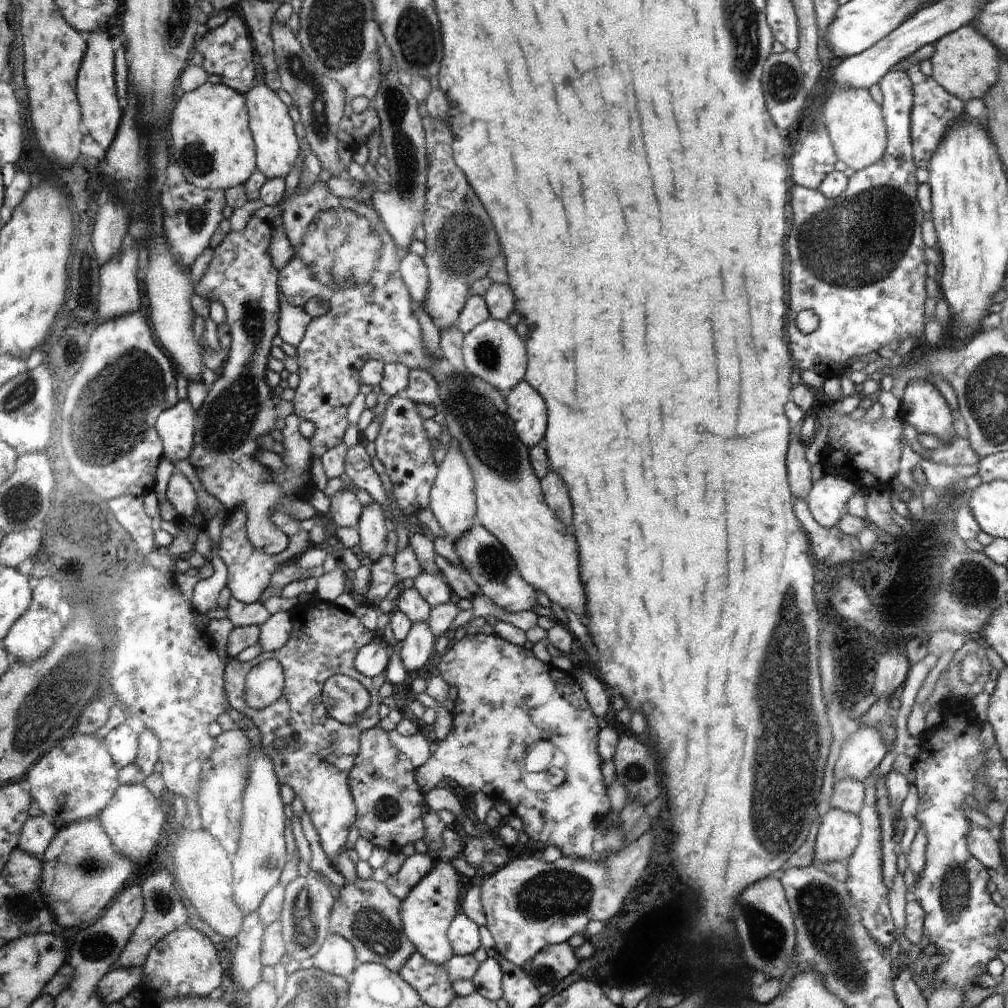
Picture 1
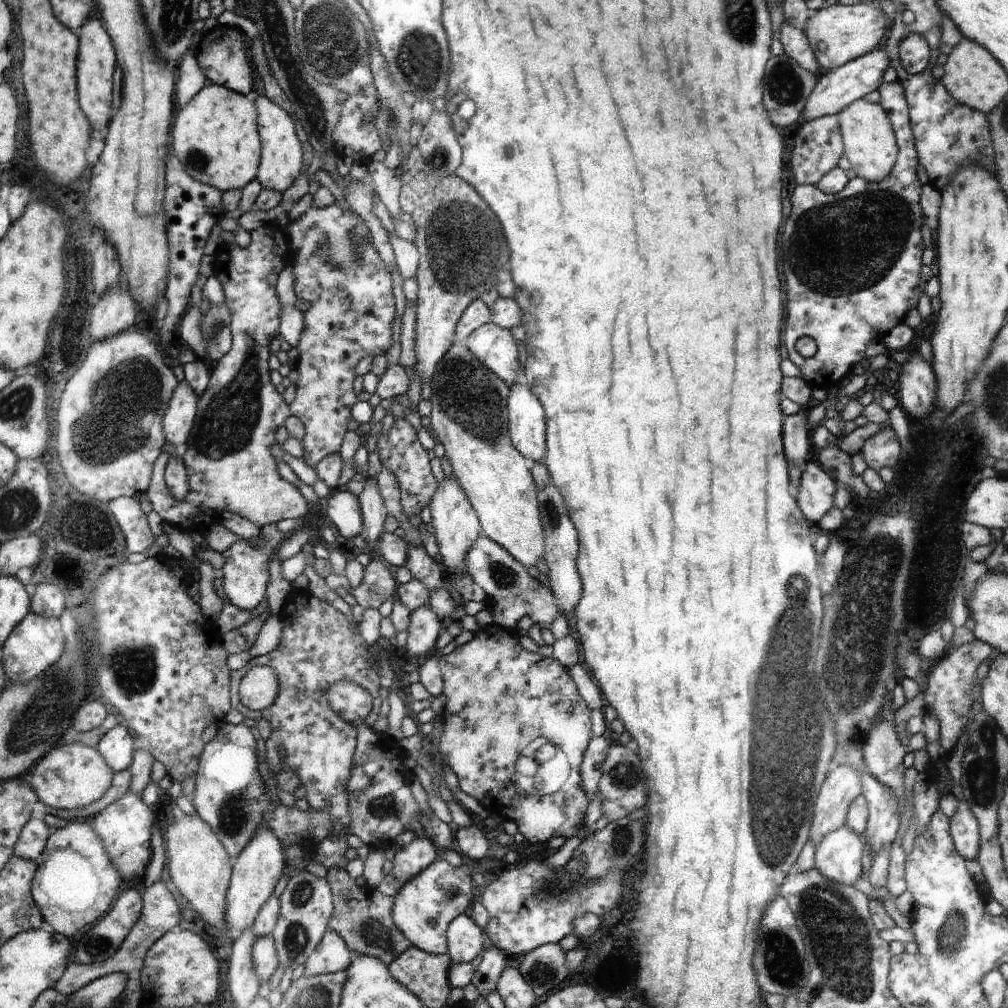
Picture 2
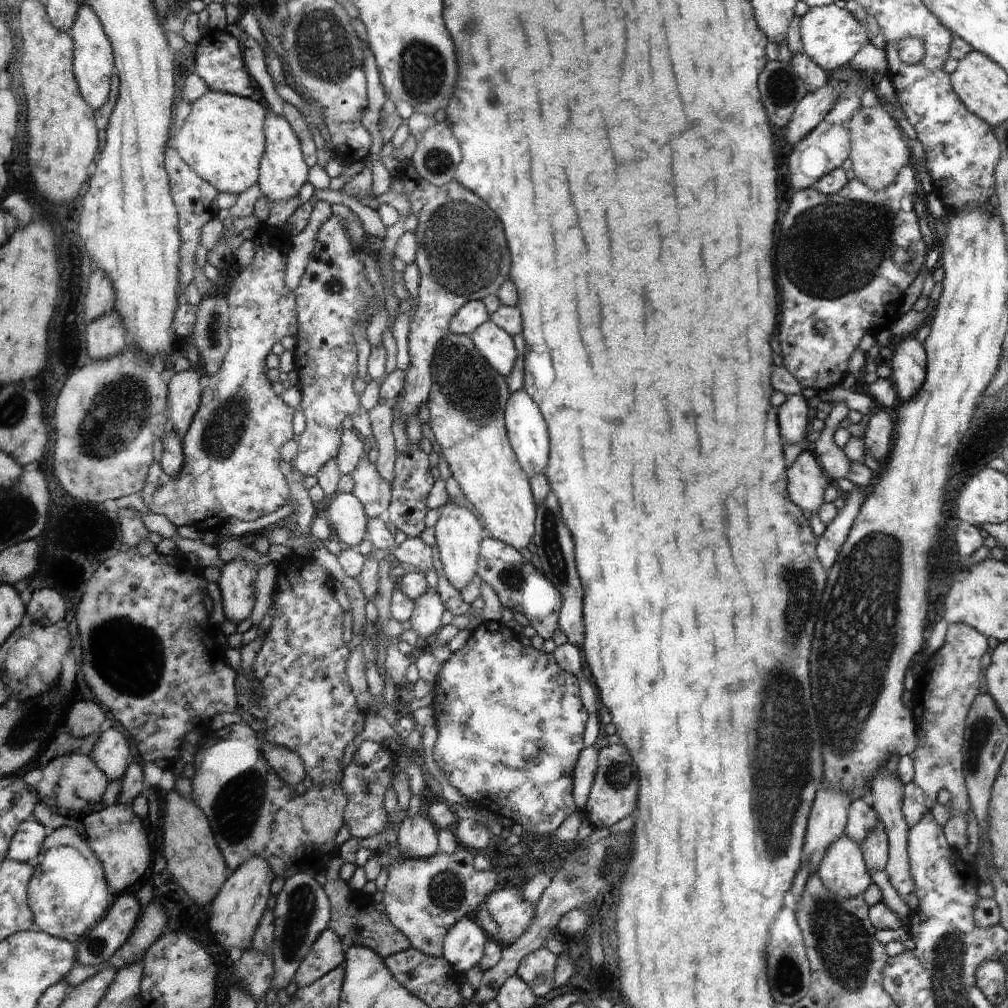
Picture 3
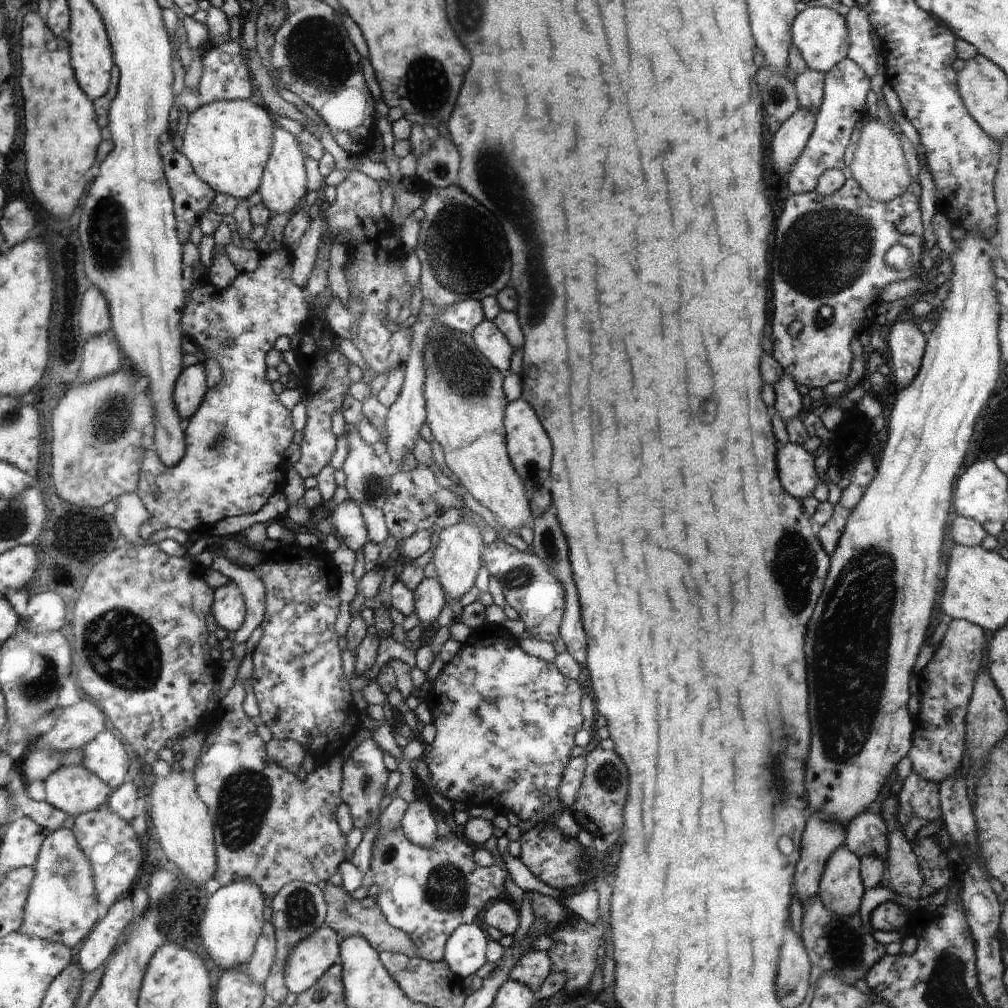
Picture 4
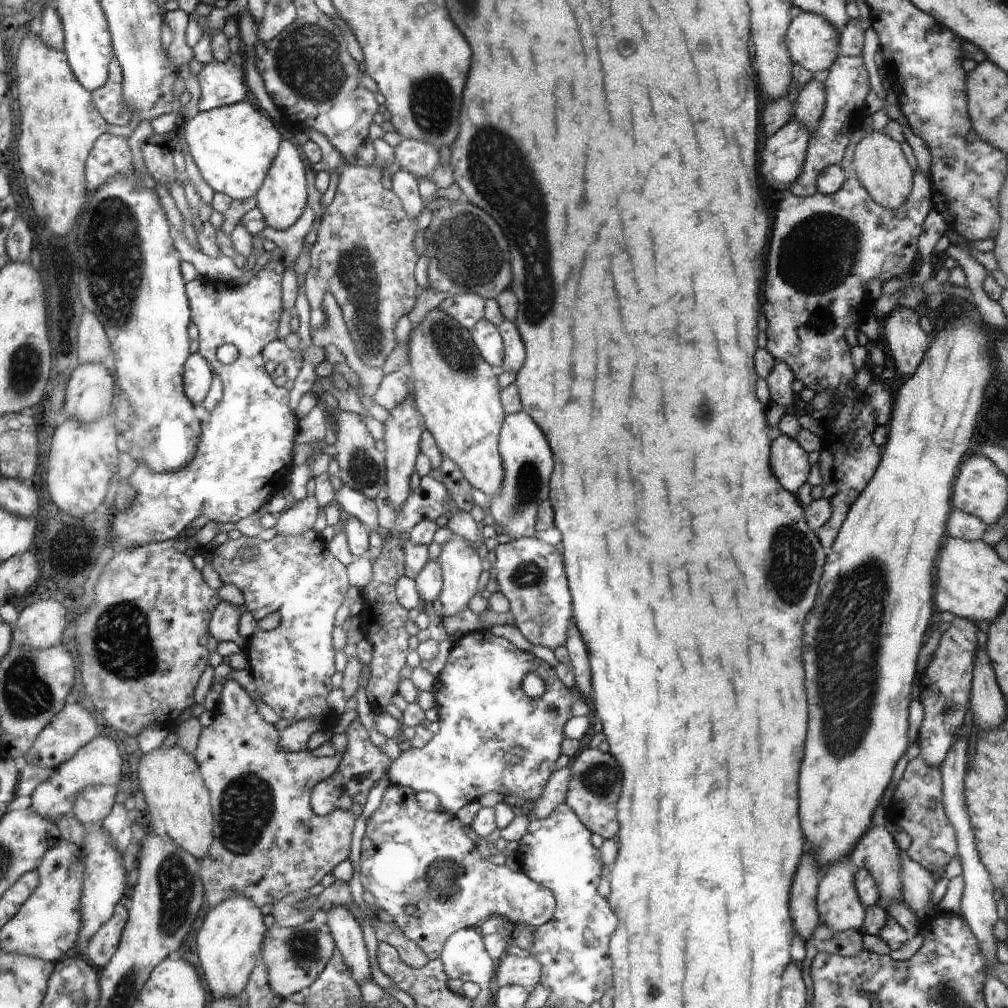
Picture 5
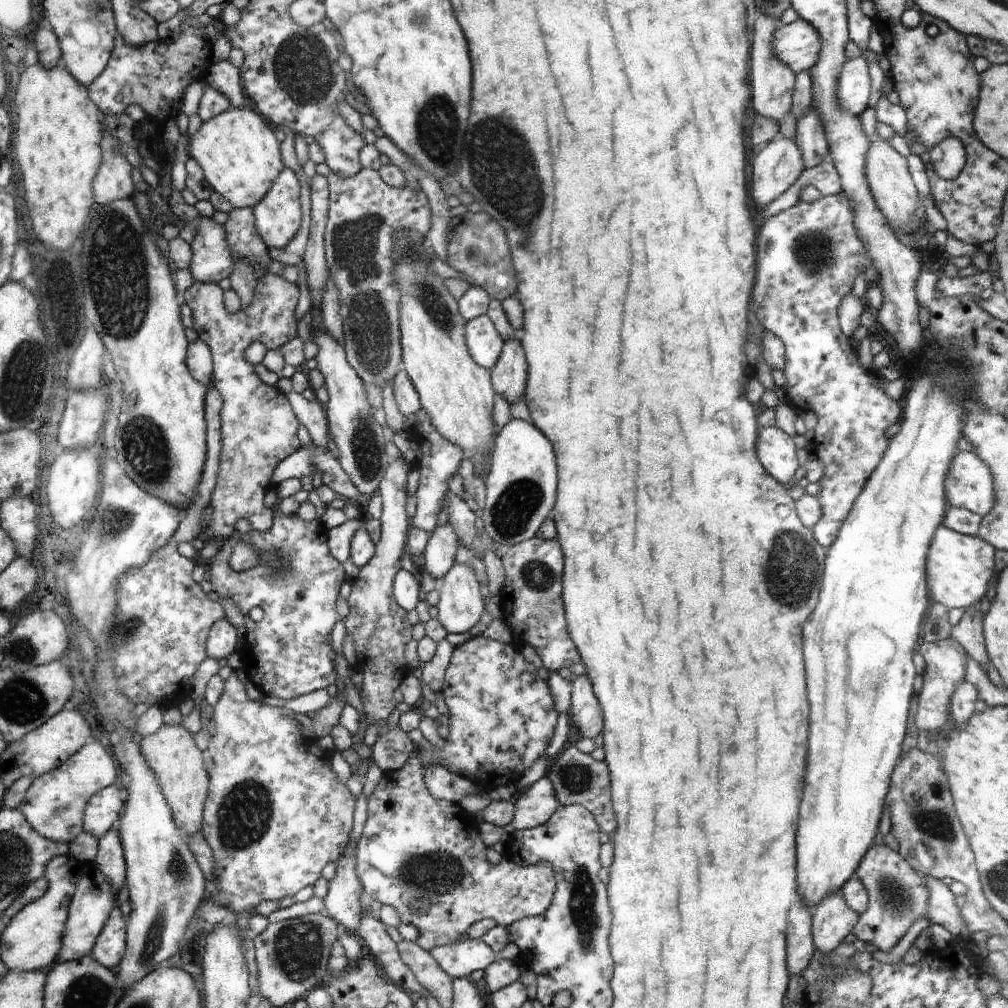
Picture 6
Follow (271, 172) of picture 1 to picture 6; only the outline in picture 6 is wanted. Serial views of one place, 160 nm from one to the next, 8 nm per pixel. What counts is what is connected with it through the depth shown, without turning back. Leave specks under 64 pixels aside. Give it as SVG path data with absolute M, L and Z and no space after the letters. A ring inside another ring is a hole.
M282 168L281 175L272 182L270 190L253 207L253 212L256 214L258 234L262 236L267 247L282 250L296 236L300 228L300 216L302 216L300 214L300 182L290 168Z

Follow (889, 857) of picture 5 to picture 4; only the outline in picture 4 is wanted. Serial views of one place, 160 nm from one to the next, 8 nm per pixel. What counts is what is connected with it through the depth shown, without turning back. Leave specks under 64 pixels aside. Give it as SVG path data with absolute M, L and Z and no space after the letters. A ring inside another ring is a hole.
M865 812L848 824L845 846L858 858L876 855L886 862L888 850L887 824L880 813Z

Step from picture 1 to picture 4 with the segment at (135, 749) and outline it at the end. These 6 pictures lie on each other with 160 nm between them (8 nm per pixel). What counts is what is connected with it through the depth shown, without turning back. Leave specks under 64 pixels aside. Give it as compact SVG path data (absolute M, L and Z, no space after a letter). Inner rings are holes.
M103 730L96 739L86 743L82 750L81 765L105 780L110 788L117 789L126 780L128 756L120 740L116 740L110 731Z

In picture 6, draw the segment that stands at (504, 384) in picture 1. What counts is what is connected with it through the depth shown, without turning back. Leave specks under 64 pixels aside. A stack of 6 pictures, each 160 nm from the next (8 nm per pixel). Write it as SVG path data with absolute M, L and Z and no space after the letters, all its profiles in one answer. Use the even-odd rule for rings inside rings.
M484 314L468 322L466 344L469 345L473 360L482 368L491 370L501 357L504 342L490 318Z

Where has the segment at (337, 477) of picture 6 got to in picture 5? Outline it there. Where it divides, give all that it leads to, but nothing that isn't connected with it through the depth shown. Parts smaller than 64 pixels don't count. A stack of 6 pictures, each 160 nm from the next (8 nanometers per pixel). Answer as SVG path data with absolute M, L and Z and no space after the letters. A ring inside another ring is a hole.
M342 483L340 488L335 490L334 502L343 514L356 517L370 531L380 532L377 524L377 506L374 499L368 498Z

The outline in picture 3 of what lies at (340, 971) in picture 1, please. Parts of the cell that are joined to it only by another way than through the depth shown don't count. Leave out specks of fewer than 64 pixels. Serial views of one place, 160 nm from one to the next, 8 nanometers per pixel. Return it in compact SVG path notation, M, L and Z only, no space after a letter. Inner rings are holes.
M332 929L324 930L302 960L293 981L302 988L322 979L322 976L334 971L334 968L344 965L345 951L341 938Z

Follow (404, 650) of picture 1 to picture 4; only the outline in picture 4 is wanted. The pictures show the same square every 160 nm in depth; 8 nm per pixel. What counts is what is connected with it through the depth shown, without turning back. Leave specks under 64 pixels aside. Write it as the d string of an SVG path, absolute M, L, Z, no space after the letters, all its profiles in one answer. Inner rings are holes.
M424 578L413 592L415 600L415 613L424 628L429 628L434 622L442 608L447 604L446 596L439 580Z

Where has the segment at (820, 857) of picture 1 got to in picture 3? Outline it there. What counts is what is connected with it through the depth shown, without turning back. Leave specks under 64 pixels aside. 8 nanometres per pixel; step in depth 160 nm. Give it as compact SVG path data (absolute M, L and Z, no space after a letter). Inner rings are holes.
M846 835L830 846L817 875L838 899L856 899L873 884L868 873L864 853Z

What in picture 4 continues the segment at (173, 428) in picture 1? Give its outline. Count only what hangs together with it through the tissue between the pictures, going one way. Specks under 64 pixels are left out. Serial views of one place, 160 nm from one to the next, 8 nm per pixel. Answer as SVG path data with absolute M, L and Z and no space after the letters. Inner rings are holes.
M204 363L189 365L175 385L175 404L178 413L187 419L197 414L208 390Z

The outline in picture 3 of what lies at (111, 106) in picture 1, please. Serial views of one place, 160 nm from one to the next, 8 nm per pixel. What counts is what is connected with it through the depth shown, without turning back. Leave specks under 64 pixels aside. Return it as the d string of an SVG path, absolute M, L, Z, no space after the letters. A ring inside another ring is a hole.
M87 3L82 4L82 8L78 10L76 23L70 34L78 48L78 60L74 60L74 72L78 72L78 84L82 84L82 96L90 100L90 108L98 110L108 100L108 90L111 90L110 78L116 72L113 46L106 37L100 18Z

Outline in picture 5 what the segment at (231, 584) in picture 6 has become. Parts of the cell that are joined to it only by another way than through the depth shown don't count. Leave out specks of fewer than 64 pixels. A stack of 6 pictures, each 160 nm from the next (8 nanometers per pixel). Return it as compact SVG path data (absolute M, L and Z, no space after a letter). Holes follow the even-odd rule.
M314 529L305 530L304 532L295 534L295 536L291 537L288 537L287 534L278 533L268 541L261 541L256 539L256 537L248 538L246 535L243 535L241 539L237 540L229 539L216 547L211 563L214 566L214 570L218 572L218 576L220 576L223 583L234 584L234 586L242 592L245 600L242 608L246 613L252 614L254 620L262 620L264 616L267 614L274 614L274 612L279 612L281 614L280 622L276 628L272 630L263 630L260 627L256 627L253 634L246 641L247 650L245 655L249 661L249 669L255 677L255 686L257 687L257 691L260 694L262 701L268 704L280 718L296 718L296 721L299 721L310 717L322 717L325 724L321 725L321 729L331 731L331 727L338 721L338 716L336 716L335 712L332 714L332 709L330 713L324 713L324 710L326 710L326 694L332 690L330 678L332 678L332 674L336 672L336 670L334 670L334 656L336 656L336 654L334 654L334 648L332 648L334 614L336 614L336 610L340 608L340 604L342 604L342 600L344 600L344 594L347 594L346 590L348 590L348 578L346 578L345 565L328 552L328 545L322 539L322 536L314 531ZM249 544L255 545L256 550L258 550L258 555L252 561L246 562L242 559L241 550L242 547L248 546Z

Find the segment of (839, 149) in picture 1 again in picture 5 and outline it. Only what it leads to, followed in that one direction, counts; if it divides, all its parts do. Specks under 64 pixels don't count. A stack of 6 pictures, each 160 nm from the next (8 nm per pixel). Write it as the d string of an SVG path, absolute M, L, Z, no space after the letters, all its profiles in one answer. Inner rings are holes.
M874 131L864 136L856 145L850 173L854 174L869 191L879 205L887 209L897 209L906 204L912 190L912 170L900 150L900 143L883 131Z

